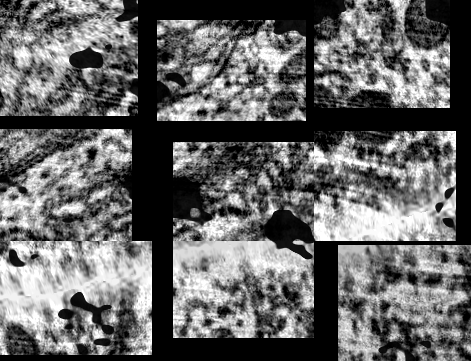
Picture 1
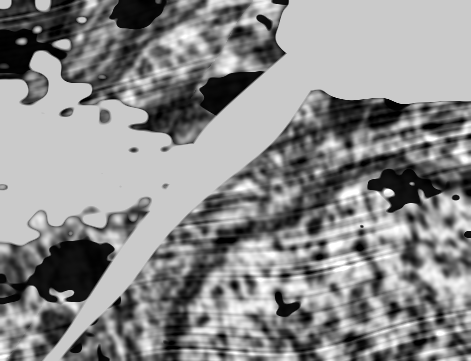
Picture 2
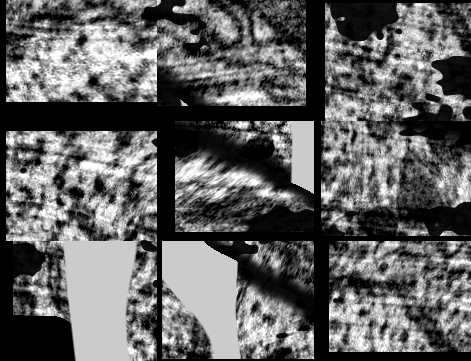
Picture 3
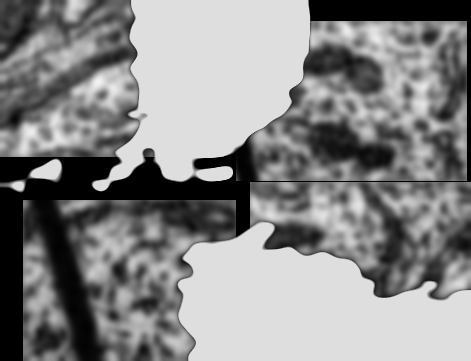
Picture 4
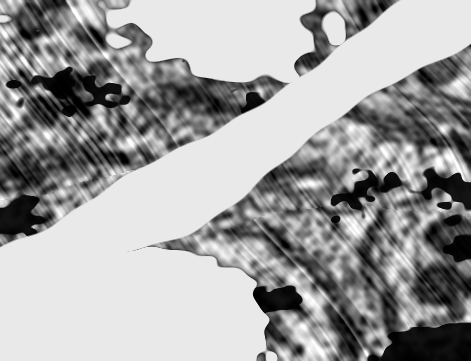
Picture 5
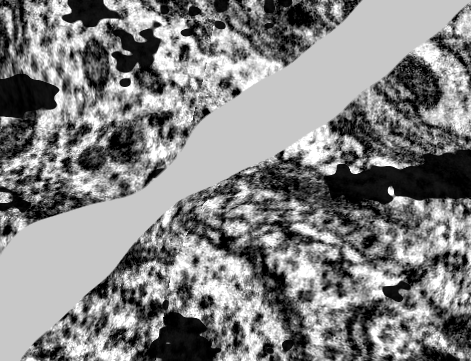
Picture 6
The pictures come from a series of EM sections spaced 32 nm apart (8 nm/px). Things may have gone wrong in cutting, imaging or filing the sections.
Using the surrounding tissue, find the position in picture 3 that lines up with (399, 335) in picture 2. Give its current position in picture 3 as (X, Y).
(94, 213)

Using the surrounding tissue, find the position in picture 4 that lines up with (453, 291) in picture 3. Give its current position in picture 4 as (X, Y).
(447, 193)

